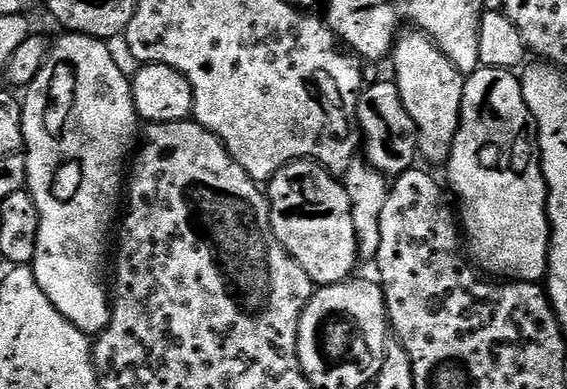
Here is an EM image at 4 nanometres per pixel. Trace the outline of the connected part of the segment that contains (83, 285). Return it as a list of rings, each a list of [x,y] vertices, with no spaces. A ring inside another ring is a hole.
[[[71,32],[61,33],[61,38],[51,43],[48,51],[48,61],[38,72],[35,80],[27,86],[22,94],[22,105],[24,107],[24,150],[26,151],[26,168],[28,169],[28,185],[26,187],[31,194],[34,204],[38,208],[40,223],[38,224],[38,244],[34,252],[32,261],[32,271],[38,280],[38,288],[46,292],[50,304],[74,324],[81,332],[89,336],[98,336],[108,326],[108,321],[112,315],[110,305],[110,290],[104,286],[104,253],[108,250],[108,229],[112,226],[112,217],[116,214],[116,205],[122,202],[122,187],[126,182],[126,166],[124,170],[124,161],[128,158],[128,149],[132,146],[132,137],[136,134],[138,119],[136,109],[134,108],[134,96],[132,95],[132,84],[129,75],[124,75],[122,67],[116,63],[114,55],[108,51],[109,43],[107,41],[91,38],[88,34],[73,34]]]

